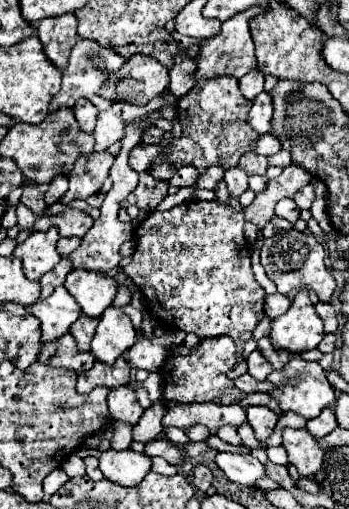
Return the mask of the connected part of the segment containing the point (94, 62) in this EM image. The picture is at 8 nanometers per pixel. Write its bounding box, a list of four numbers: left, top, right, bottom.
[50,40,124,112]

